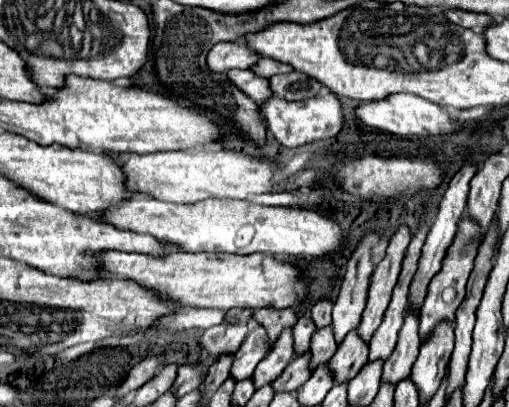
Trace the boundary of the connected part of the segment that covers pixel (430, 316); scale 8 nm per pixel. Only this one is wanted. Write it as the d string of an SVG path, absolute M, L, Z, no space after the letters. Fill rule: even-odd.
M460 217L460 227L456 231L456 239L452 241L452 247L448 247L448 255L444 257L444 267L436 273L436 279L432 279L432 283L428 285L428 299L424 299L424 307L420 311L420 339L426 339L426 335L434 329L438 321L454 319L454 313L464 299L466 281L474 267L474 257L478 249L478 247L468 247L468 251L464 251L464 243L468 243L468 239L476 239L476 223L468 223L468 219Z

